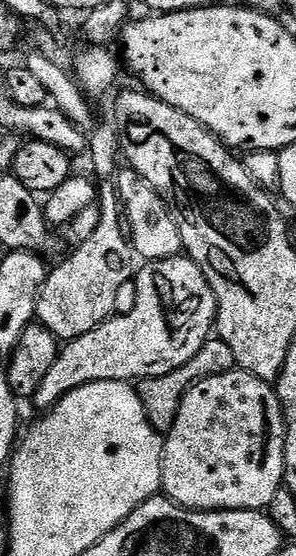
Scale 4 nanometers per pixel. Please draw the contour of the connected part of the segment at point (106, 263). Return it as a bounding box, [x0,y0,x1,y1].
[36,124,136,341]

